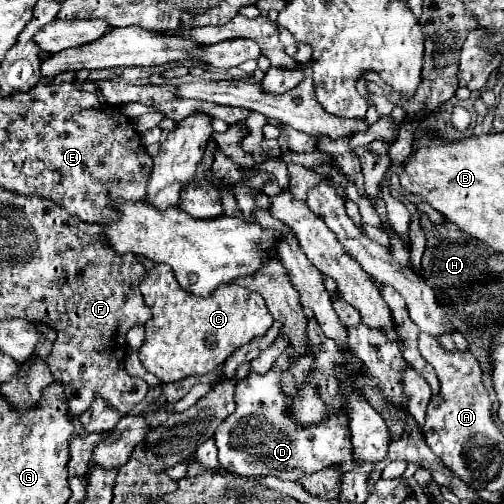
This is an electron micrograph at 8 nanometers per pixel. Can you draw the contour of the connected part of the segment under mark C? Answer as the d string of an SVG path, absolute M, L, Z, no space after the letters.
M170 266L148 270L140 284L140 292L146 306L152 310L152 318L144 326L146 340L138 354L144 368L162 382L214 372L234 350L248 344L252 338L266 334L274 322L260 294L230 284L220 286L214 298L194 298L194 294L180 288Z

